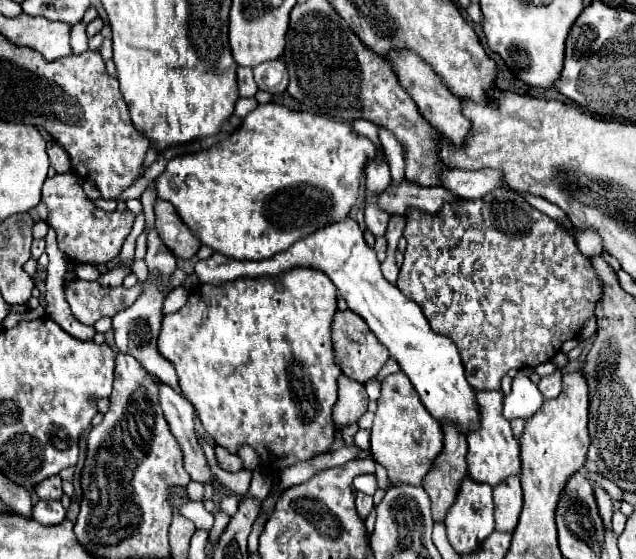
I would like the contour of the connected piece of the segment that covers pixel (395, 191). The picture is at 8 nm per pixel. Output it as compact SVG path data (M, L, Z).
M402 179L400 183L390 183L386 191L376 195L376 205L384 209L388 215L402 215L408 207L416 207L420 211L436 213L446 201L454 201L456 195L442 187L422 187L412 185L412 181Z

